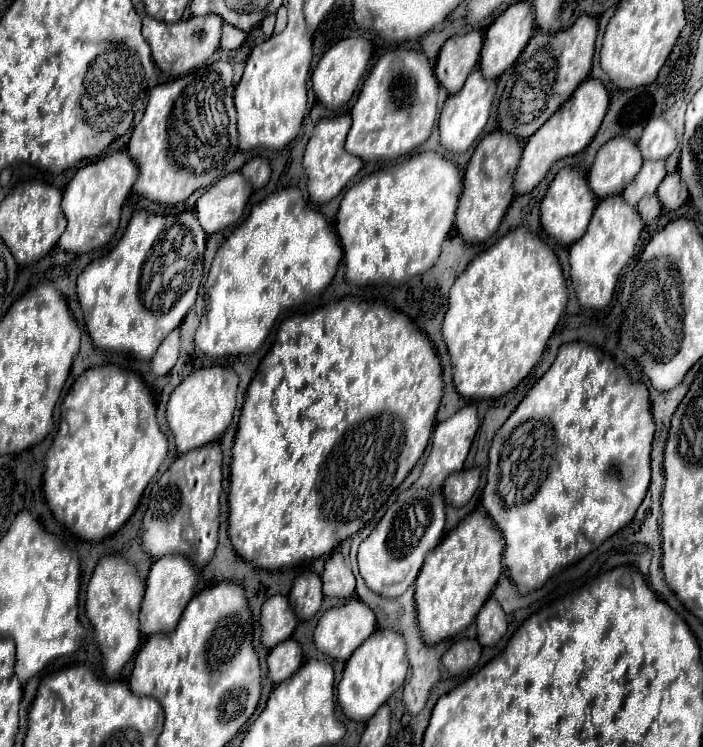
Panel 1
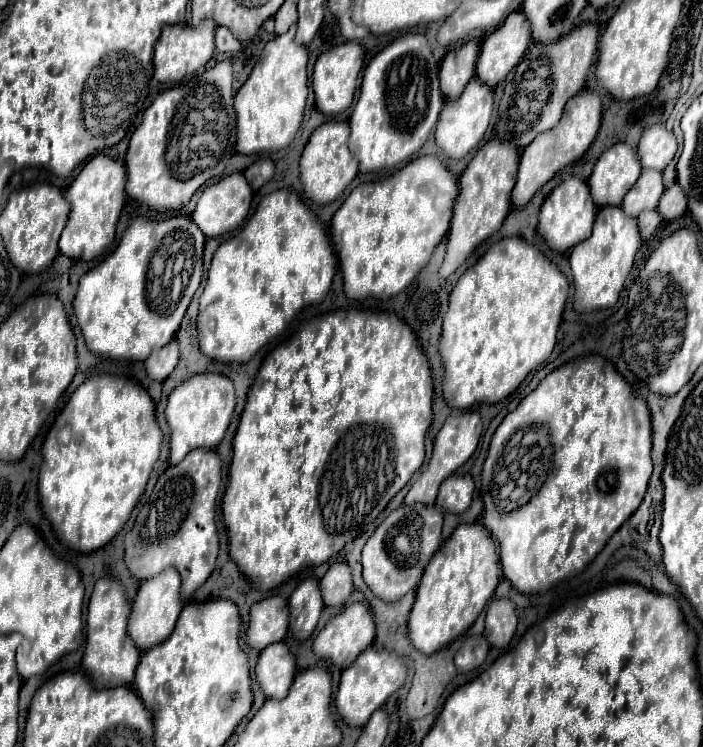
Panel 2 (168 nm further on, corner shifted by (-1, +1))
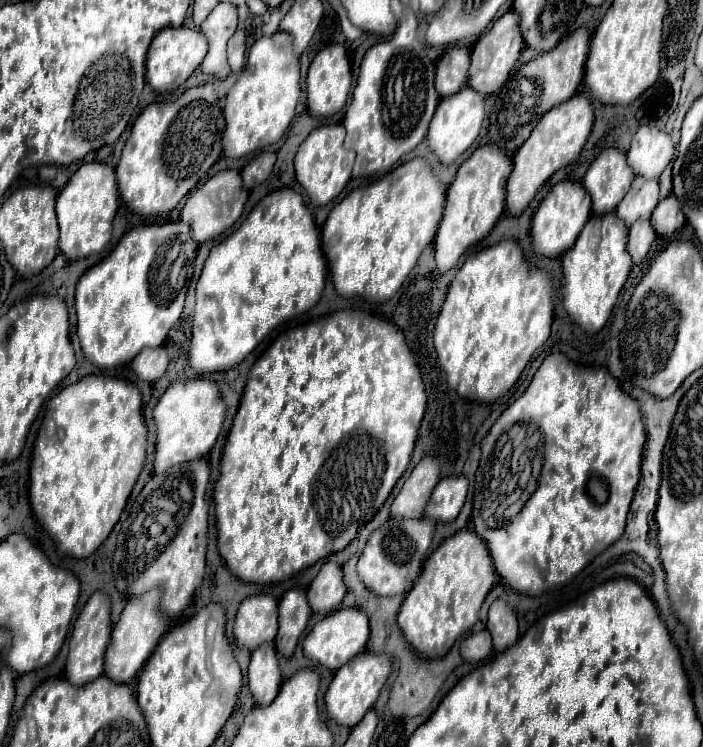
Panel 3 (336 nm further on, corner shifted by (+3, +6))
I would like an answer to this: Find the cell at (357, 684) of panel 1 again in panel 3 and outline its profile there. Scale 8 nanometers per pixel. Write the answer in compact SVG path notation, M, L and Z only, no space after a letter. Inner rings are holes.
M360 654L356 658L352 658L346 666L342 666L336 674L334 680L330 684L330 688L324 694L324 702L326 702L326 714L330 720L334 720L340 726L348 726L354 728L364 714L374 706L380 688L384 686L384 682L388 680L392 672L390 660L388 656L370 656L370 654Z

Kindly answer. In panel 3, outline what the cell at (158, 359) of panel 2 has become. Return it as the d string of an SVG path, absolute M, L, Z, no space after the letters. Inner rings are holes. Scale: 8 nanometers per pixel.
M164 346L160 348L150 348L150 350L142 350L134 360L132 360L132 370L138 374L138 378L142 378L144 382L156 382L168 366L168 352Z

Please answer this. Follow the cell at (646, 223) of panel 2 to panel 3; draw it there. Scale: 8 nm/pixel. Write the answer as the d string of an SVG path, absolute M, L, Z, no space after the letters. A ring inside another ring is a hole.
M638 220L634 226L630 226L628 252L630 252L634 264L640 264L646 260L654 238L656 238L656 232L654 232L650 220Z

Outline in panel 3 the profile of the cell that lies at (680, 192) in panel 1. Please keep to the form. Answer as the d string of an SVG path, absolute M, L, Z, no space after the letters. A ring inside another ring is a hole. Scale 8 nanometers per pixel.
M670 194L666 200L662 200L656 206L656 210L652 212L650 222L656 230L656 234L660 234L660 236L670 236L684 226L686 218L684 218L682 208L680 208L678 200L674 198L674 194Z

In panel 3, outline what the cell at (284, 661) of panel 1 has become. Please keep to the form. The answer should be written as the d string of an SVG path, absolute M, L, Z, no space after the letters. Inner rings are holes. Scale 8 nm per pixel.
M262 644L252 652L248 666L248 688L256 706L268 706L280 690L280 668L274 644Z

